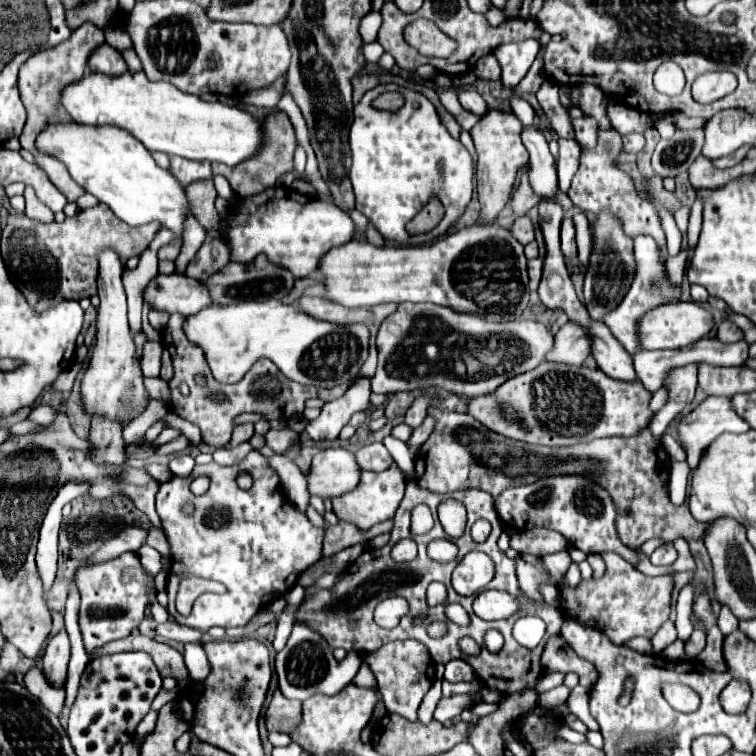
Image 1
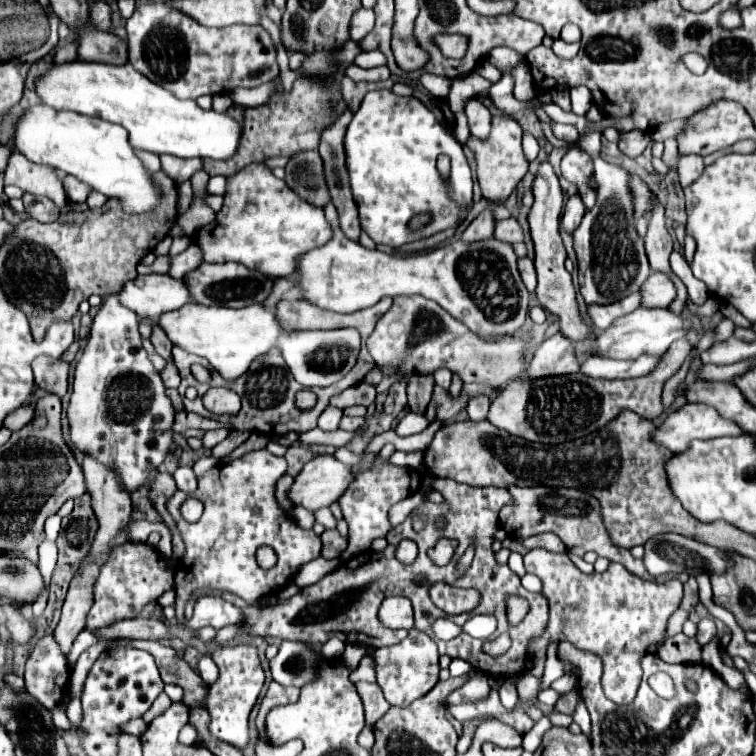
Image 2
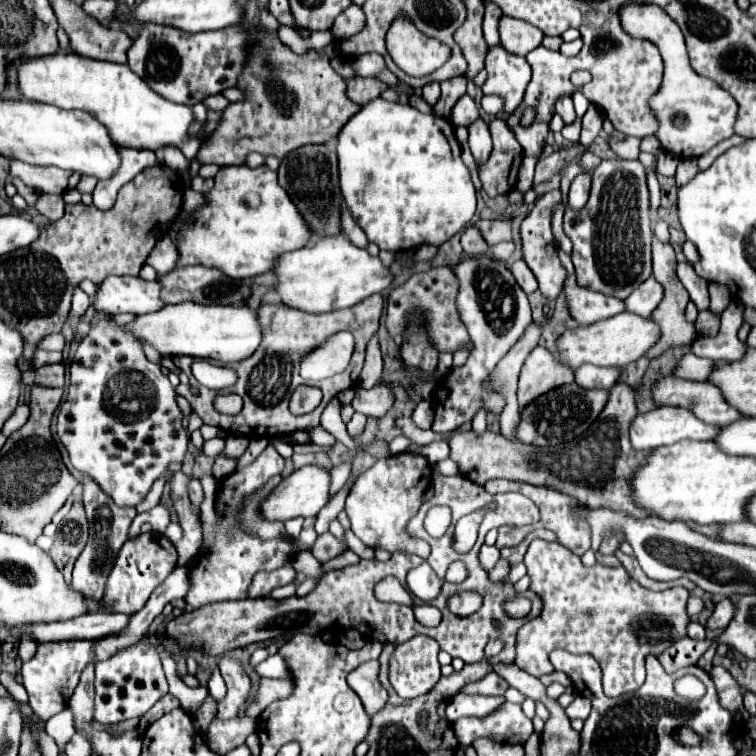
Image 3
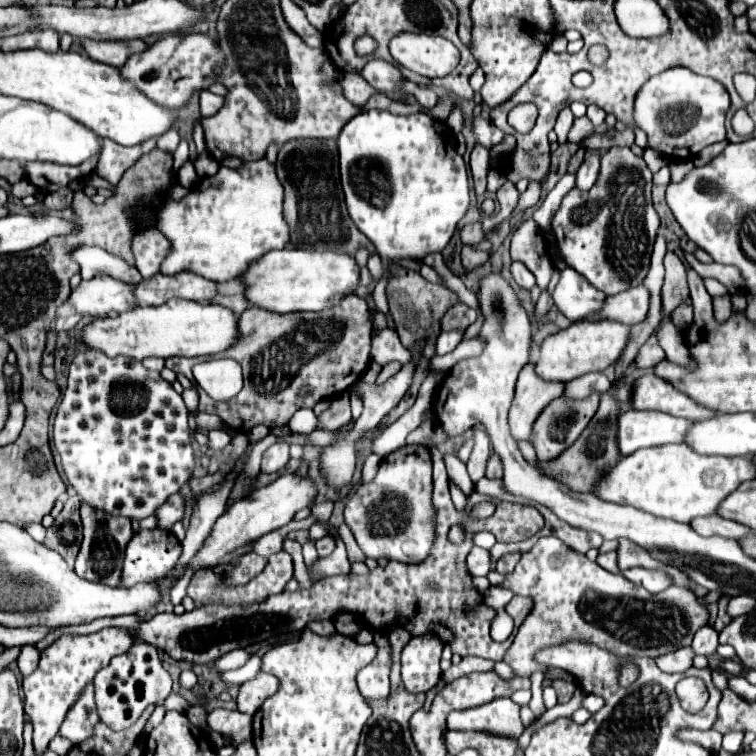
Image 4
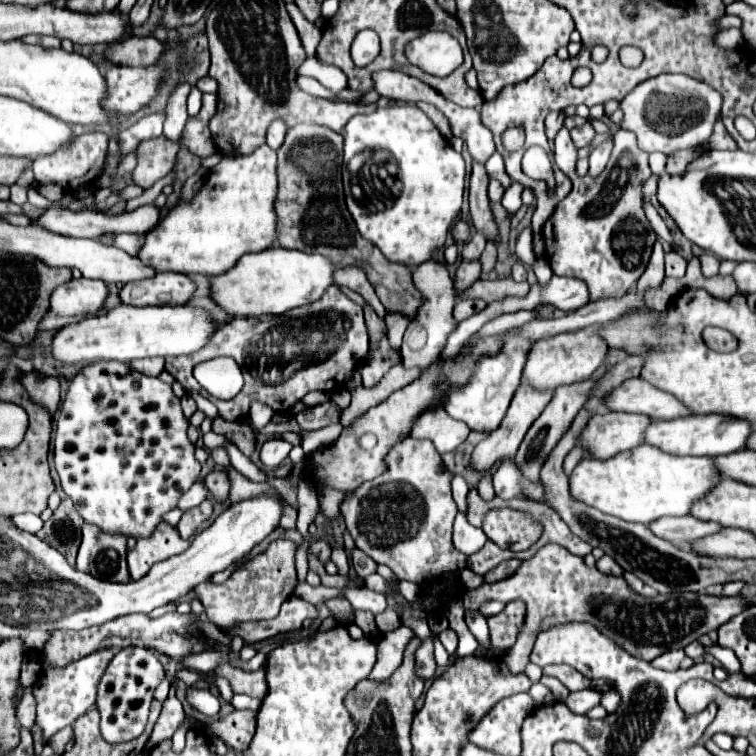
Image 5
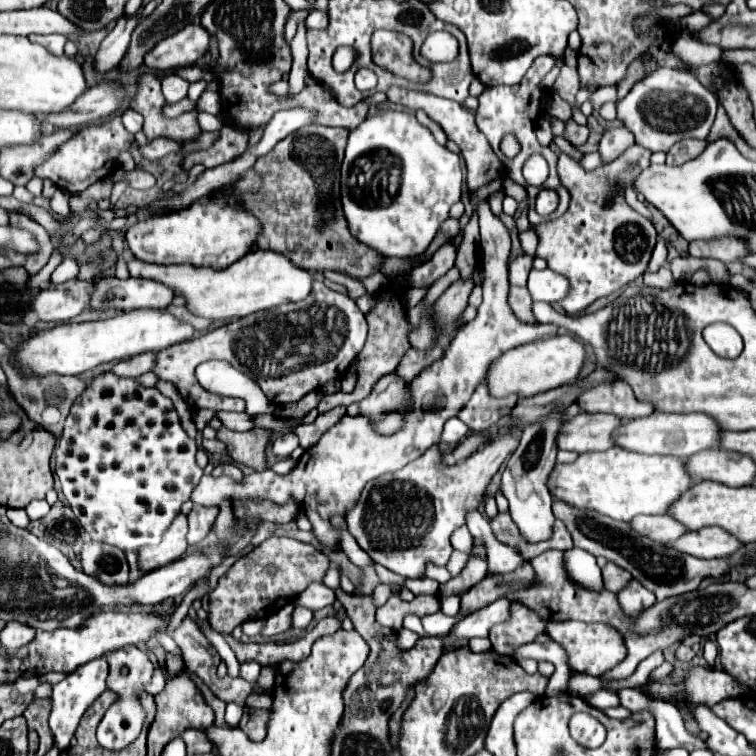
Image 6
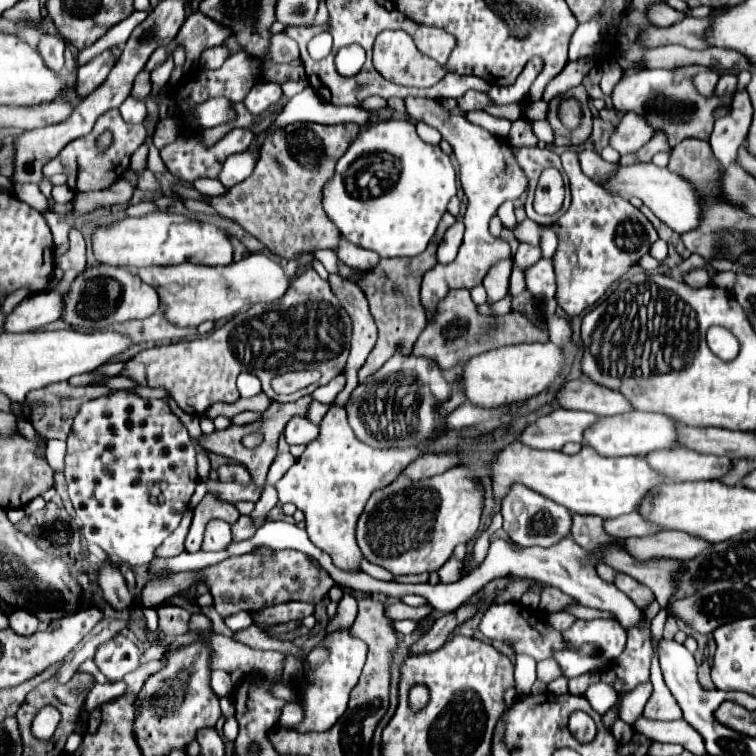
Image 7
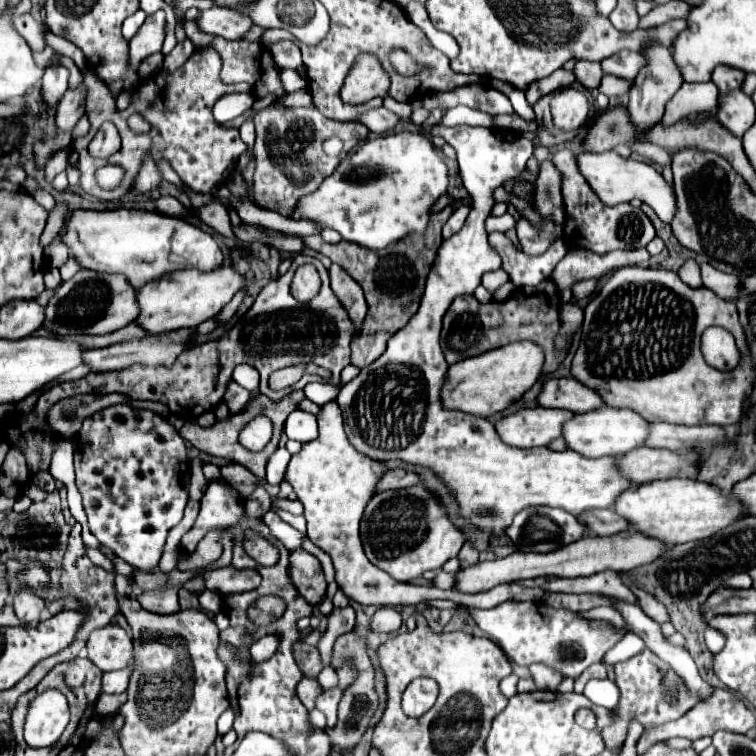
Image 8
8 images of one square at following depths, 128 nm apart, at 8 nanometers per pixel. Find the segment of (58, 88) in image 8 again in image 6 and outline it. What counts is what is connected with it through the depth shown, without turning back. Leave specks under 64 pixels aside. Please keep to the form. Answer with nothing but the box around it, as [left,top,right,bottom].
[30,34,66,54]

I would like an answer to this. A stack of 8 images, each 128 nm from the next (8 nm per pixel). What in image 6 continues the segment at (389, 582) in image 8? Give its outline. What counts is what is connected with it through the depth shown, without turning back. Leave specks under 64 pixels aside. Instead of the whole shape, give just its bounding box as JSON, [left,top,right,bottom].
[190,200,558,546]

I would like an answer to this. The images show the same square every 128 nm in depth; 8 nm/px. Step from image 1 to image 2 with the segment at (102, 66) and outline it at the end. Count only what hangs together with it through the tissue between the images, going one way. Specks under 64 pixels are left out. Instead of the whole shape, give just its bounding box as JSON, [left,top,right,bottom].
[80,32,128,66]

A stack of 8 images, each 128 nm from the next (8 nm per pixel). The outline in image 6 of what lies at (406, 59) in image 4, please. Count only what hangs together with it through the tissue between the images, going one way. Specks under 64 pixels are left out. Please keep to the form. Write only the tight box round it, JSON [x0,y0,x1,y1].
[420,32,458,64]

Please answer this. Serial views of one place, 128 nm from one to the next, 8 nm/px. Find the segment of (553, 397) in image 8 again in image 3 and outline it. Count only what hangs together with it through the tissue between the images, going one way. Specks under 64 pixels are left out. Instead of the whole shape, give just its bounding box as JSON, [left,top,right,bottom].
[652,376,744,428]

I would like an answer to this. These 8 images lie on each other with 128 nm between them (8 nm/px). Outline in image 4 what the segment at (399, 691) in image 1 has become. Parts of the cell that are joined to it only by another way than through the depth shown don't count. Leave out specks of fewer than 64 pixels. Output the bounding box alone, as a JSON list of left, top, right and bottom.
[400,634,442,694]

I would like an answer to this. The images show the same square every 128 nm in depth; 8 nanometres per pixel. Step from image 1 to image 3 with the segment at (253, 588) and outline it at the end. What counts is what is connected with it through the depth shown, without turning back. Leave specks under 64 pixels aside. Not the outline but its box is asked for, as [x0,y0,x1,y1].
[186,446,310,608]

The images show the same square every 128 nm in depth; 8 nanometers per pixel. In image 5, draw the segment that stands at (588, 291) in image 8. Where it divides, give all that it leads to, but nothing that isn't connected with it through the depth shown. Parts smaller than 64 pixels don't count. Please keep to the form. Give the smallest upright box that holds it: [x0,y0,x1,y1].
[542,126,656,298]

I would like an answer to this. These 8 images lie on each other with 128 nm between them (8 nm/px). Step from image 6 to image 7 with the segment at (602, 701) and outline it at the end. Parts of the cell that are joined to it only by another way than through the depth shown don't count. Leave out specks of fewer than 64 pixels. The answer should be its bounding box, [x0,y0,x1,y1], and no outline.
[616,680,652,724]

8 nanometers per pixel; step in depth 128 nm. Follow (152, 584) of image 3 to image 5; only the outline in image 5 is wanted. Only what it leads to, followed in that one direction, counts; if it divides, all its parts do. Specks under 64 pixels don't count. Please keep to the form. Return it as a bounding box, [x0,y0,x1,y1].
[128,522,190,580]

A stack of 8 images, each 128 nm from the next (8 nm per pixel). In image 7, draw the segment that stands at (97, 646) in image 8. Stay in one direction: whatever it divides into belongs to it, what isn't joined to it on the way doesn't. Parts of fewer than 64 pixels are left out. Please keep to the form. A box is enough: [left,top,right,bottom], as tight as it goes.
[94,634,142,682]

